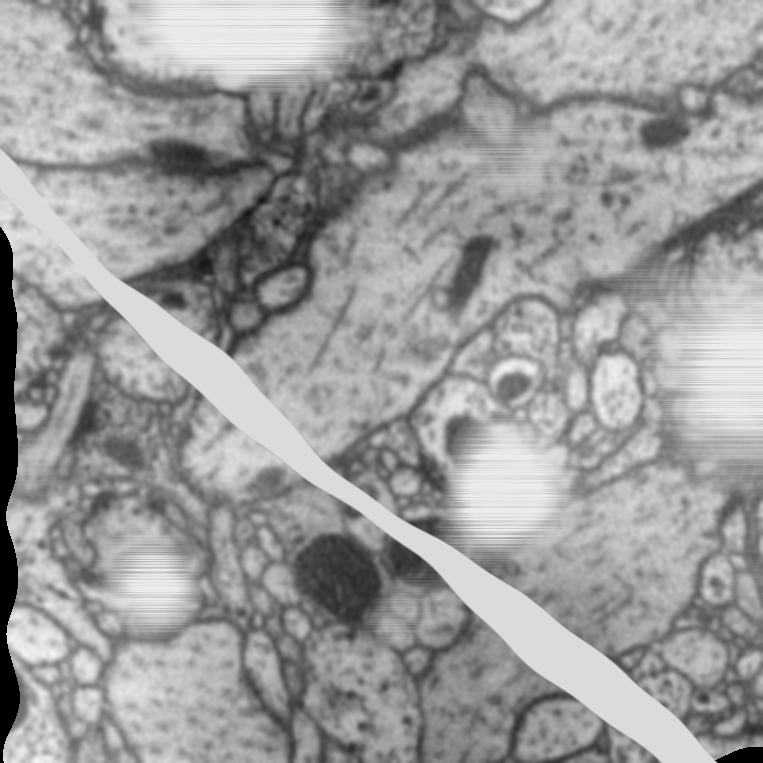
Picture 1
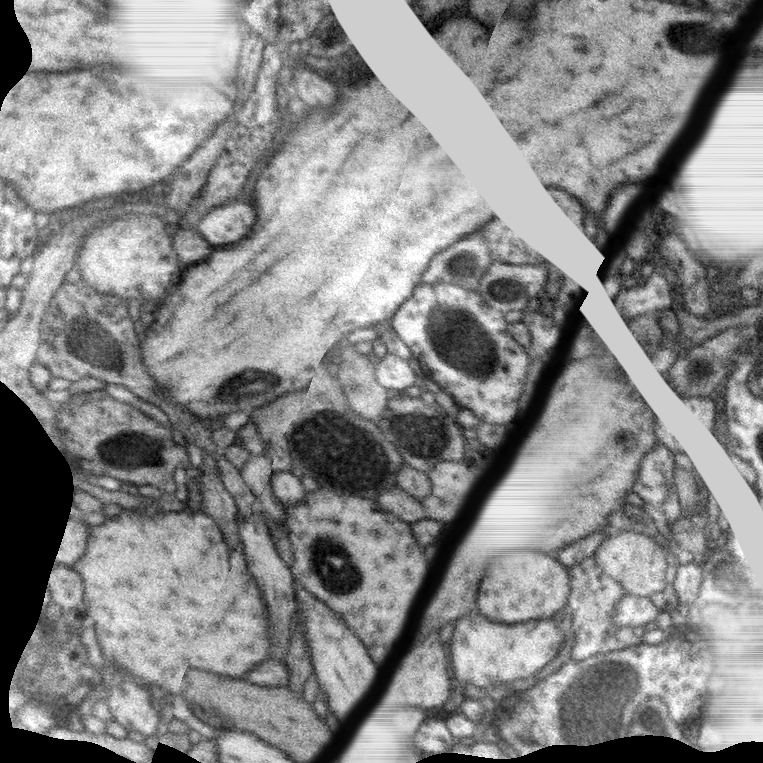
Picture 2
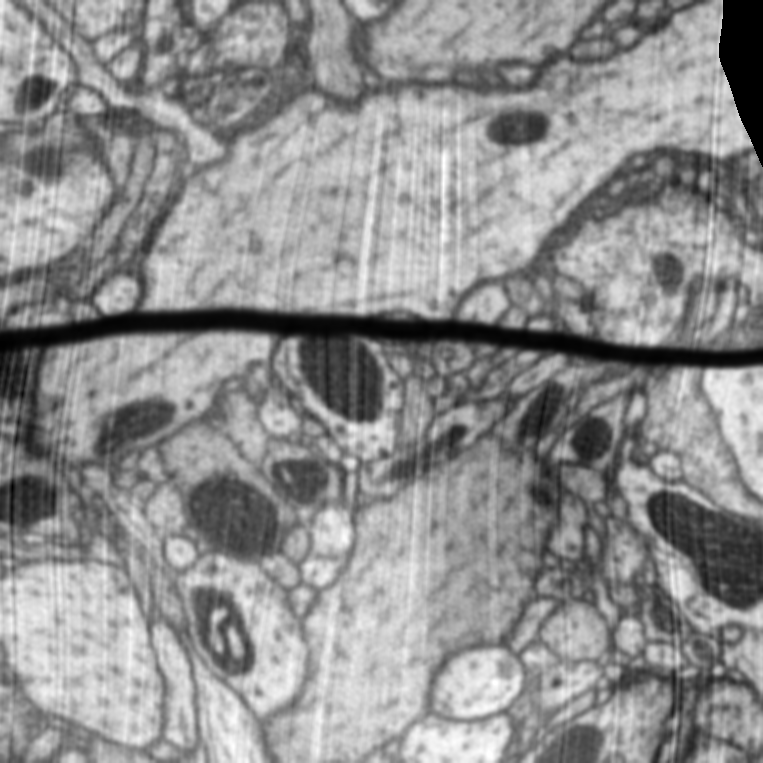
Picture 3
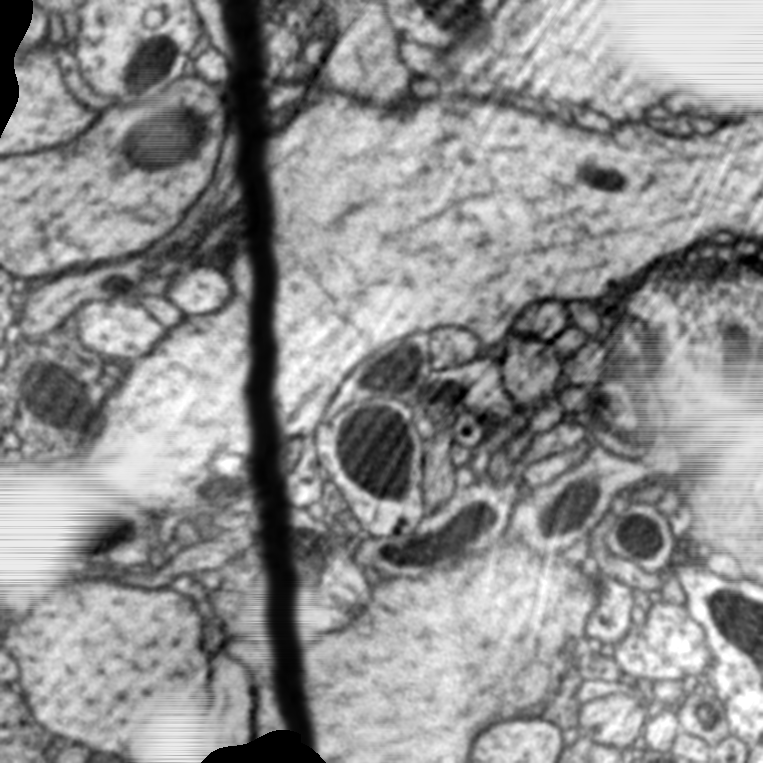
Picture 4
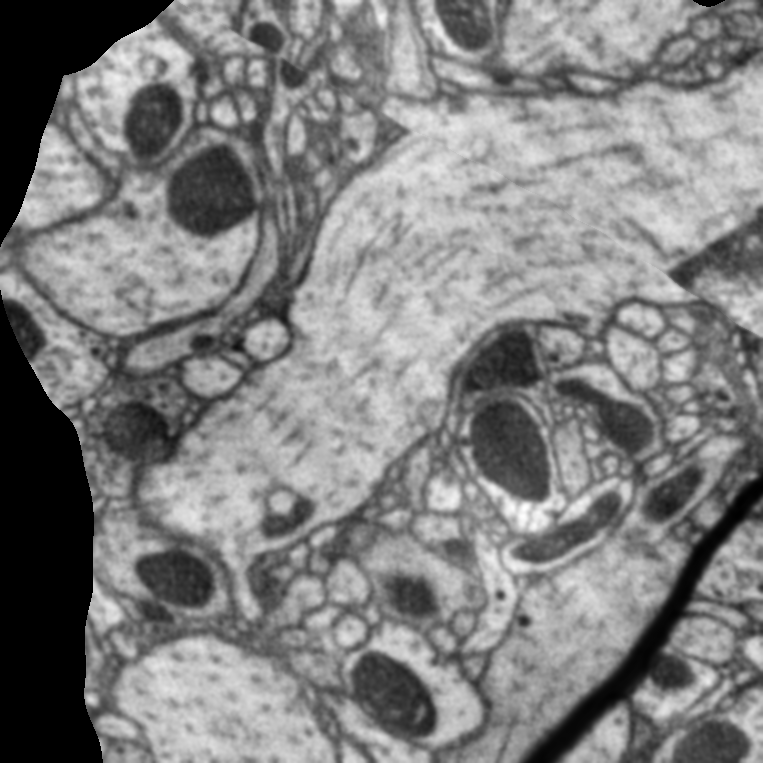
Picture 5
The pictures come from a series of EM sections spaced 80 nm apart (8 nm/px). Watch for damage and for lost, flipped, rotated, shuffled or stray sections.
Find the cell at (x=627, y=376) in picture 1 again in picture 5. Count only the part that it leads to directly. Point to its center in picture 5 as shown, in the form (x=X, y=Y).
(x=636, y=360)

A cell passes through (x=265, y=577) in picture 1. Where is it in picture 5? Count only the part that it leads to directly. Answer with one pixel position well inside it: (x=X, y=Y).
(x=348, y=584)

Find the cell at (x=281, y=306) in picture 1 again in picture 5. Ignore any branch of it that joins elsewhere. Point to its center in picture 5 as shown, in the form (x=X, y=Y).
(x=265, y=340)

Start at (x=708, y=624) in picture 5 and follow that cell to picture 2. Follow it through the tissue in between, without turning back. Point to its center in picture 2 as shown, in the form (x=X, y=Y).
(x=637, y=564)

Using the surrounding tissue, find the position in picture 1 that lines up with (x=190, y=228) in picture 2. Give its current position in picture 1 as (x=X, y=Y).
(x=237, y=292)

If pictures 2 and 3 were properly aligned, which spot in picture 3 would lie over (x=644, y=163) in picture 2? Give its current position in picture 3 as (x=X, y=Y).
(x=484, y=266)

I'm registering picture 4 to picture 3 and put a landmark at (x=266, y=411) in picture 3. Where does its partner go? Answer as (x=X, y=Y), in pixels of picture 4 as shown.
(x=293, y=482)

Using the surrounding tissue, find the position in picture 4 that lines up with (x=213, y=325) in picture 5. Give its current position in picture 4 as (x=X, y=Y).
(x=131, y=266)

